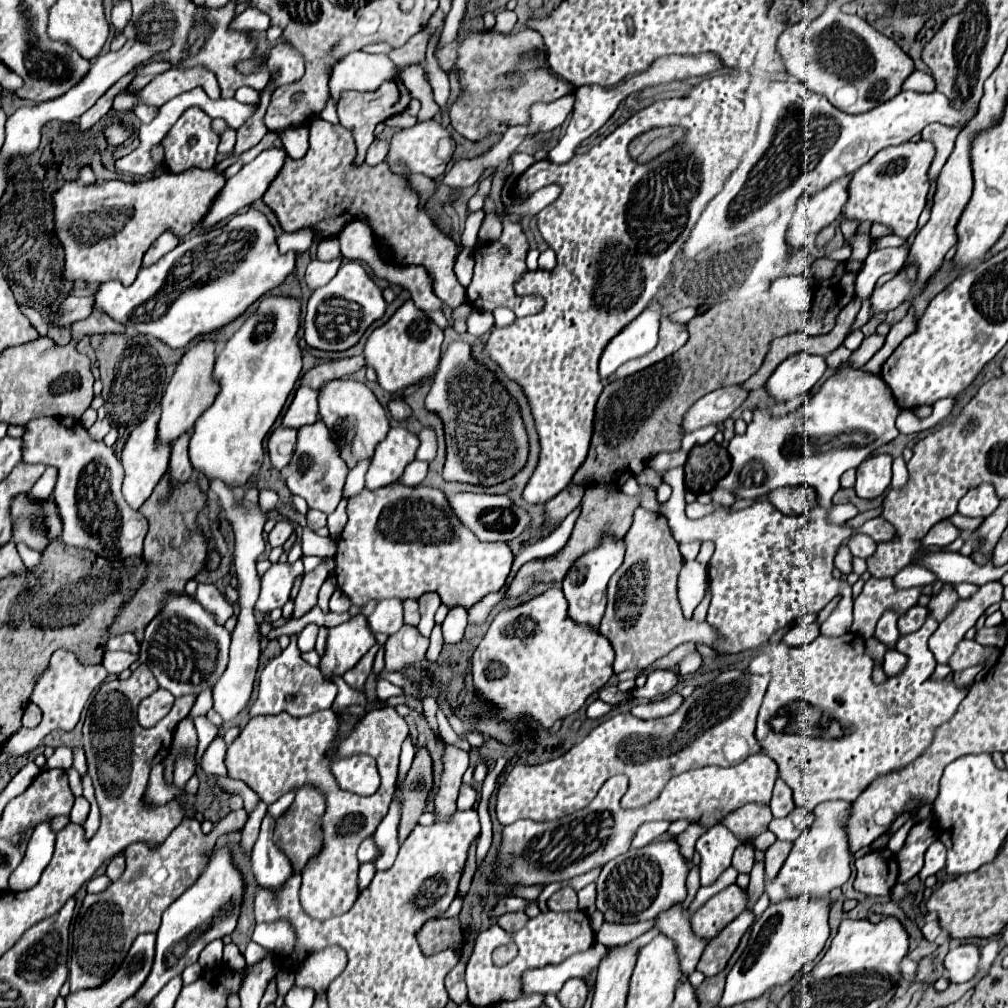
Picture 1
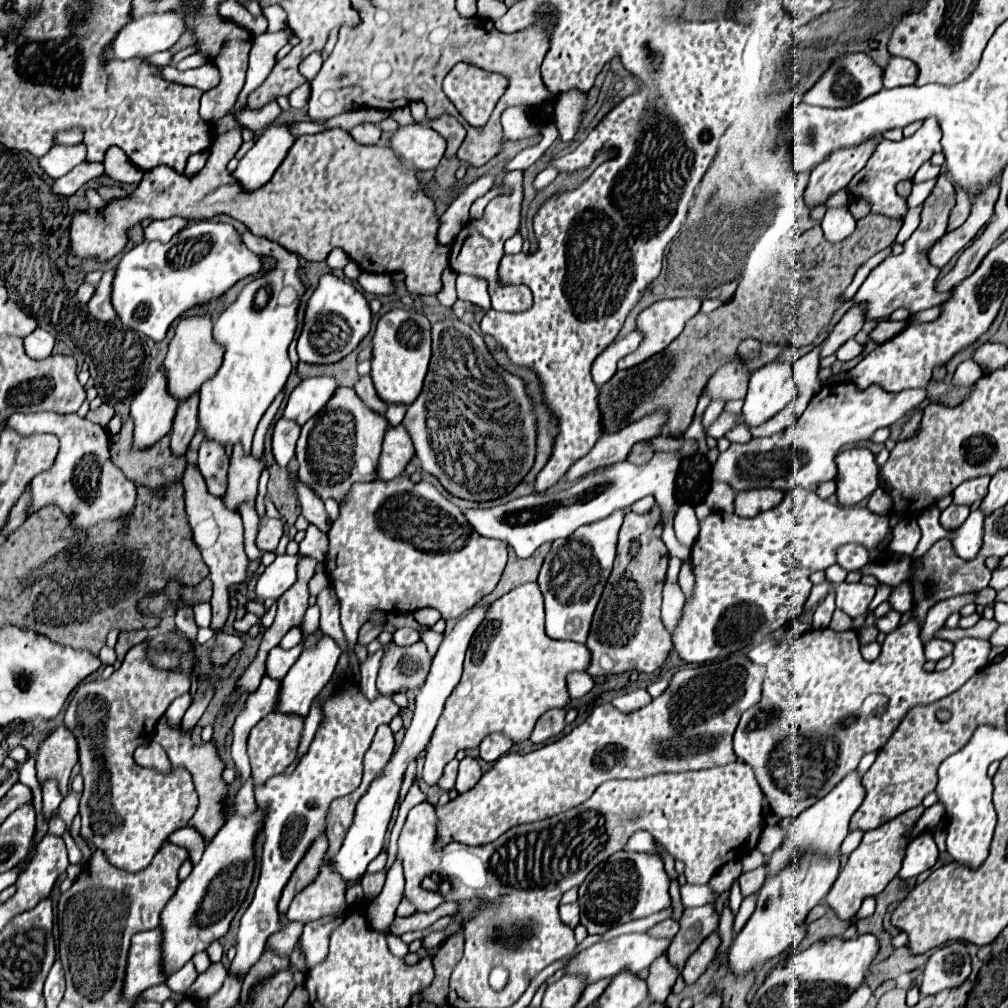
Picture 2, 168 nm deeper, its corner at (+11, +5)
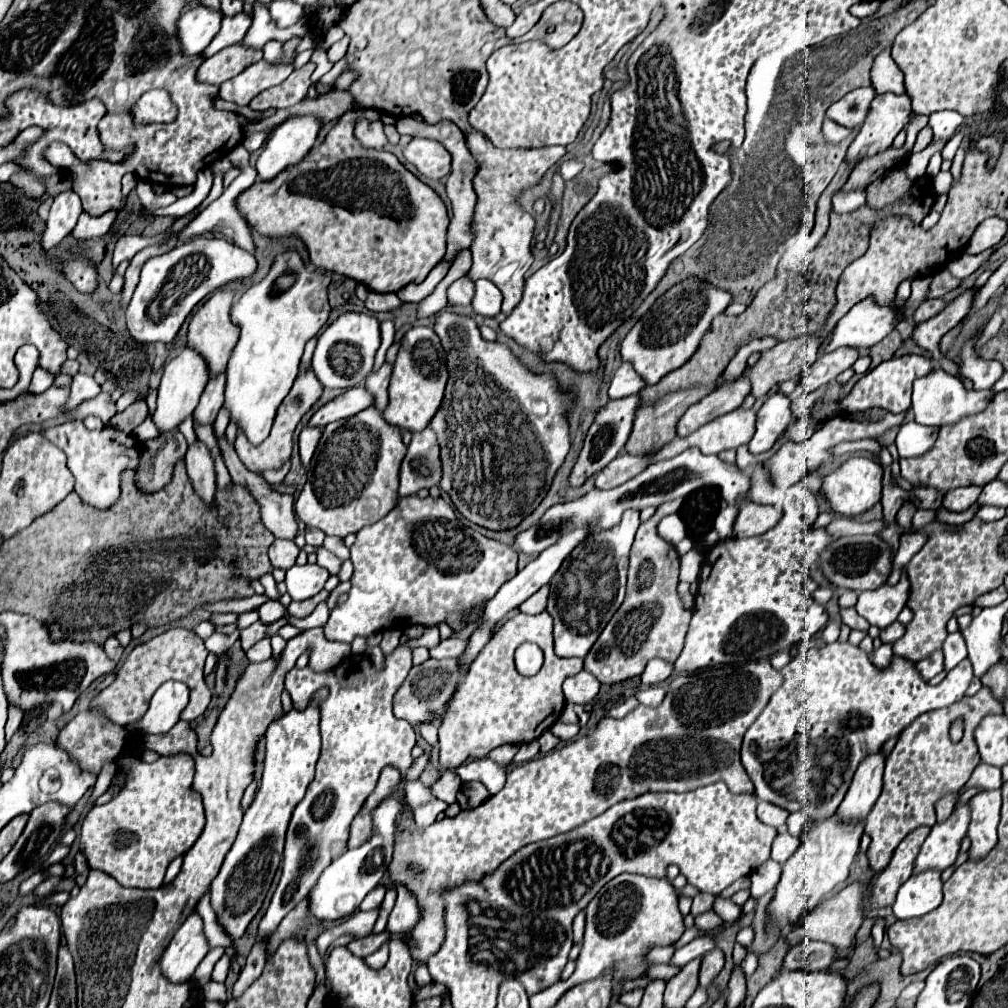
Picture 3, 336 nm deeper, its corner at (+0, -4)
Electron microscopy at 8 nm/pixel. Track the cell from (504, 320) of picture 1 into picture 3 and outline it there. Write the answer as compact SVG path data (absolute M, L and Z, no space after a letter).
M487 279L475 281L475 297L471 301L473 313L479 313L483 317L495 317L501 311L501 291Z

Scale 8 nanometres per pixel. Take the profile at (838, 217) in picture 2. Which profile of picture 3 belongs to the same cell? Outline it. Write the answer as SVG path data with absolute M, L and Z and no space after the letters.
M857 189L857 191L849 191L849 193L837 191L833 197L833 211L837 215L853 213L863 205L865 205L865 189Z

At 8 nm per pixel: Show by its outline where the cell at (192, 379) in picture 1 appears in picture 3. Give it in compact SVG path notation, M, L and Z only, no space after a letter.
M215 291L213 297L209 297L201 309L193 315L191 323L189 323L189 331L187 331L187 347L191 347L193 351L197 351L205 363L207 363L207 369L209 369L209 377L213 379L215 375L223 373L229 359L231 359L231 353L235 349L235 343L239 339L239 329L231 323L229 319L229 309L231 309L231 301L233 301L233 293L231 291Z

